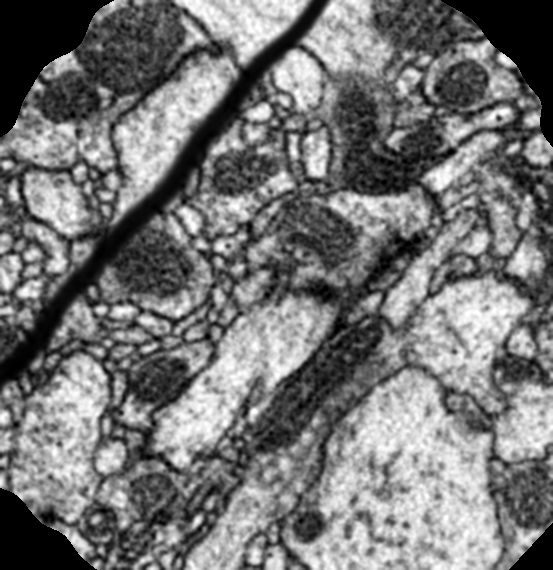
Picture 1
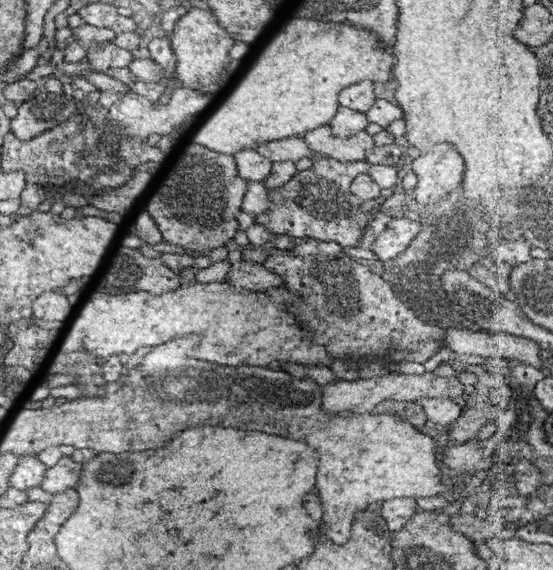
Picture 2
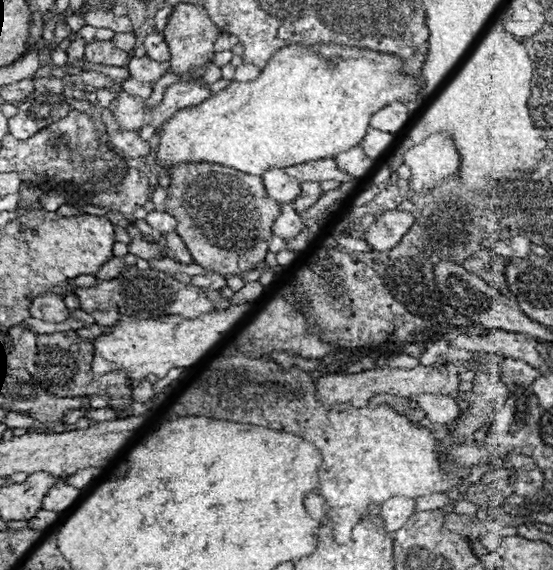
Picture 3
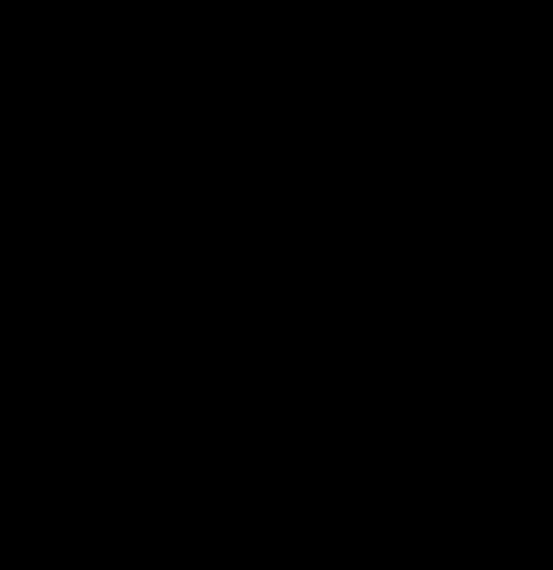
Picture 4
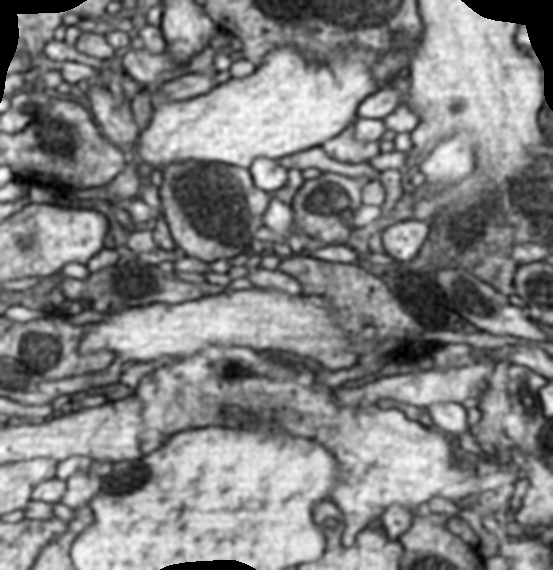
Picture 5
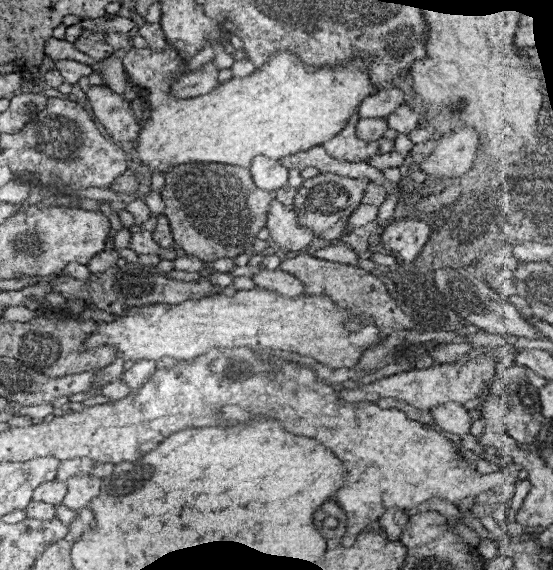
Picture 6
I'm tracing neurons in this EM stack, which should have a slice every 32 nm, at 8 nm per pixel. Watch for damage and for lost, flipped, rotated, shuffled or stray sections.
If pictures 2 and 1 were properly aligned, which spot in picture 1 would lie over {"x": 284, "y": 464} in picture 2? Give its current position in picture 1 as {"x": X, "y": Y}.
{"x": 409, "y": 394}

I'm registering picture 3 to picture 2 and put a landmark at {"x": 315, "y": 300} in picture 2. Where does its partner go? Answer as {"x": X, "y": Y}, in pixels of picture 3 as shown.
{"x": 304, "y": 290}

